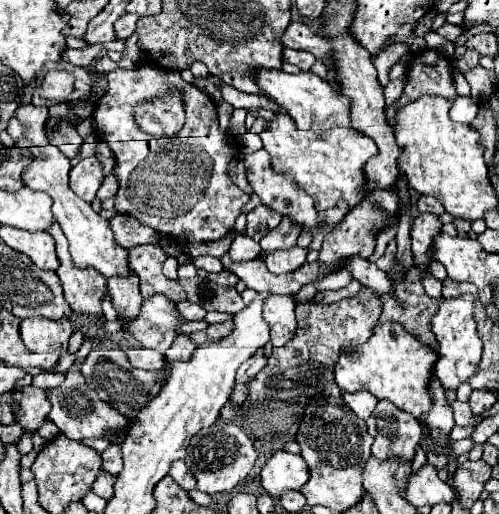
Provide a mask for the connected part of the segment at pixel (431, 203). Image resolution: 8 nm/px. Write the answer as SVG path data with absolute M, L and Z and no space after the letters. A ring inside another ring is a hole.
M420 196L418 198L418 210L421 213L433 213L438 216L445 212L442 202L438 198L434 198L434 196Z

